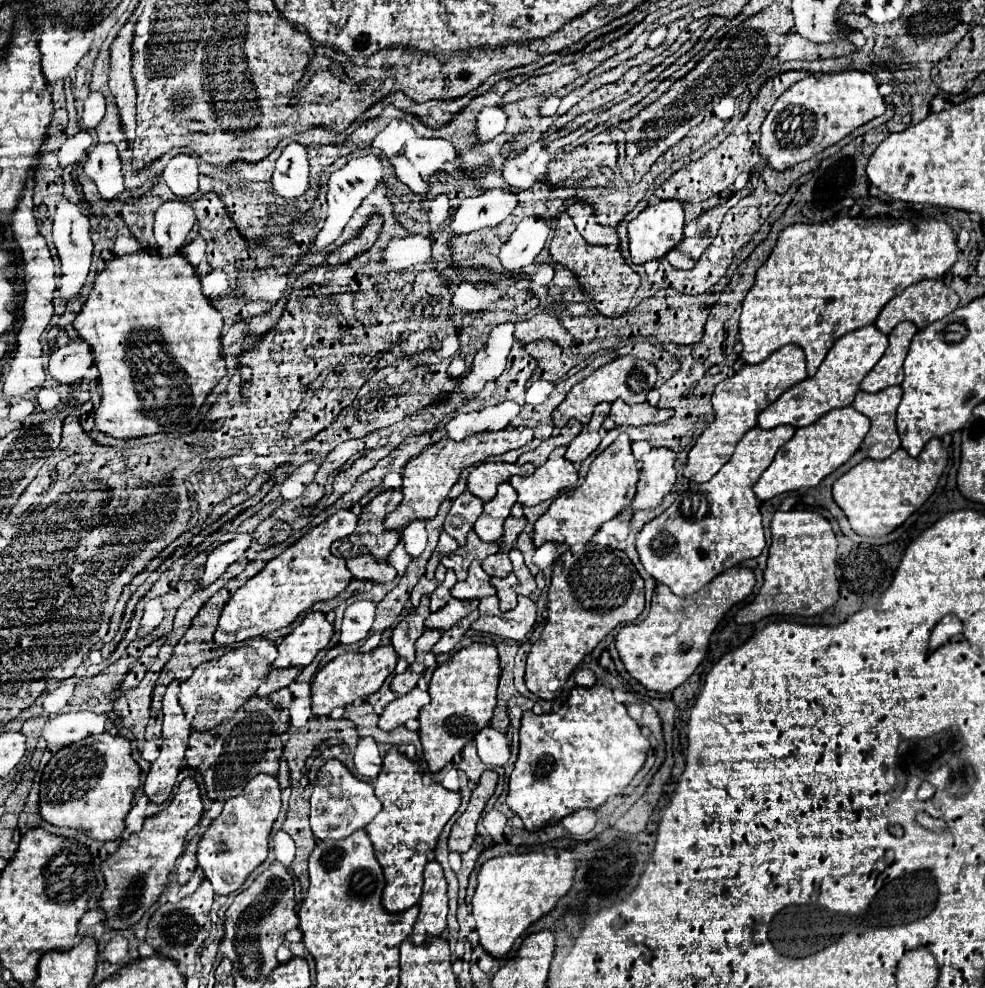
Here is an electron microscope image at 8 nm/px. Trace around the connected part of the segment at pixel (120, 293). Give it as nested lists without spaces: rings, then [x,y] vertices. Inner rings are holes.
[[[141,248],[133,254],[125,254],[125,256],[113,256],[111,260],[105,262],[105,268],[97,274],[93,290],[87,298],[87,302],[83,304],[81,312],[77,314],[73,328],[79,332],[81,340],[85,340],[91,348],[93,348],[93,356],[95,356],[95,364],[99,368],[99,384],[101,384],[101,404],[95,412],[95,426],[97,430],[115,436],[115,438],[135,438],[135,436],[145,436],[145,434],[155,434],[155,432],[169,432],[179,428],[185,422],[191,422],[197,414],[197,410],[201,408],[201,404],[205,402],[207,394],[211,392],[211,388],[225,376],[225,360],[221,358],[219,350],[221,350],[221,326],[223,326],[223,318],[221,312],[217,308],[211,306],[211,300],[203,296],[201,292],[201,284],[199,284],[199,274],[195,272],[195,268],[187,262],[187,258],[183,254],[173,254],[173,256],[161,256],[157,250],[149,248]]]

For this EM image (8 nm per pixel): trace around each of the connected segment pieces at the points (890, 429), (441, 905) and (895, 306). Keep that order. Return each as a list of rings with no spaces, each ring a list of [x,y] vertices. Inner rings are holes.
[[[889,386],[875,394],[857,392],[853,400],[853,408],[871,420],[871,430],[863,442],[867,456],[873,460],[883,460],[901,448],[895,428],[895,410],[899,406],[901,394],[901,386]]]
[[[437,860],[425,866],[425,886],[419,902],[419,918],[411,932],[413,944],[423,944],[429,936],[441,936],[447,928],[447,882],[443,878],[443,868]]]
[[[923,280],[923,282],[917,282],[917,284],[909,286],[909,288],[905,288],[905,292],[901,292],[893,300],[889,300],[887,306],[881,310],[875,326],[883,334],[889,334],[895,328],[895,324],[899,324],[903,320],[909,320],[921,330],[927,324],[931,324],[935,320],[941,320],[943,316],[951,314],[957,308],[957,304],[959,304],[959,296],[943,280]]]

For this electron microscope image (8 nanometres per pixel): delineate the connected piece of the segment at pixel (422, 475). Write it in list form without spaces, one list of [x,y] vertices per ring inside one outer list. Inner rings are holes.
[[[503,428],[497,432],[479,432],[473,434],[461,442],[455,442],[451,438],[443,438],[437,444],[425,448],[425,452],[421,452],[419,456],[415,456],[413,460],[409,460],[403,468],[403,500],[397,506],[395,512],[391,512],[389,516],[385,516],[383,524],[387,530],[401,530],[405,524],[409,524],[415,518],[435,518],[441,502],[447,498],[451,486],[459,480],[459,474],[463,472],[463,468],[467,466],[475,466],[485,462],[489,456],[499,456],[507,450],[513,448],[521,448],[525,444],[529,444],[533,440],[533,430],[531,428]]]

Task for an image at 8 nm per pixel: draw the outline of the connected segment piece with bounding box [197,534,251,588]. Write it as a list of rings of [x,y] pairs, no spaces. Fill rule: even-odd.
[[[237,534],[233,540],[217,546],[213,552],[207,554],[207,562],[203,566],[203,578],[197,580],[199,588],[205,588],[209,584],[213,584],[225,570],[229,564],[233,564],[235,560],[239,560],[239,556],[249,548],[251,544],[251,534]]]

